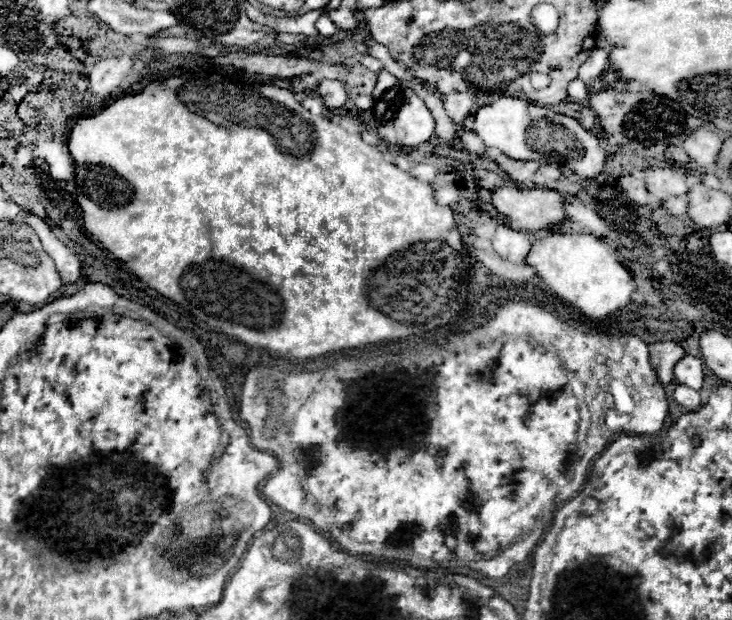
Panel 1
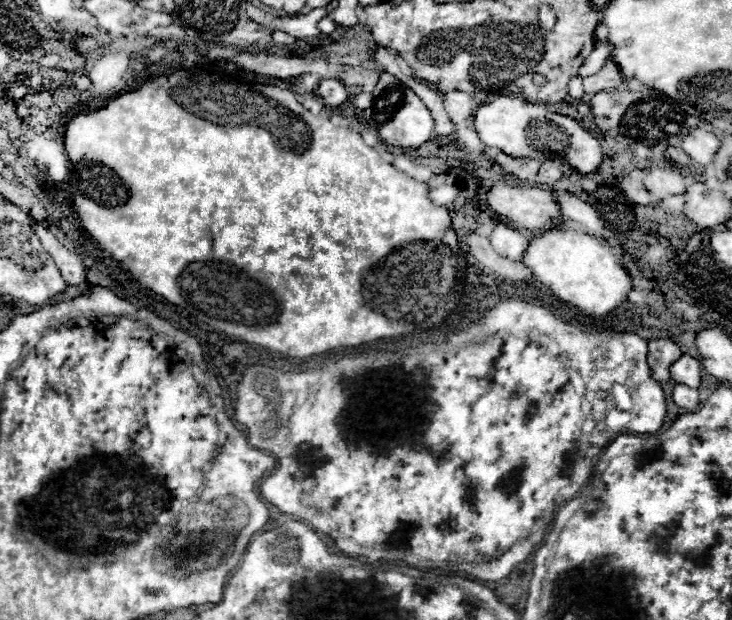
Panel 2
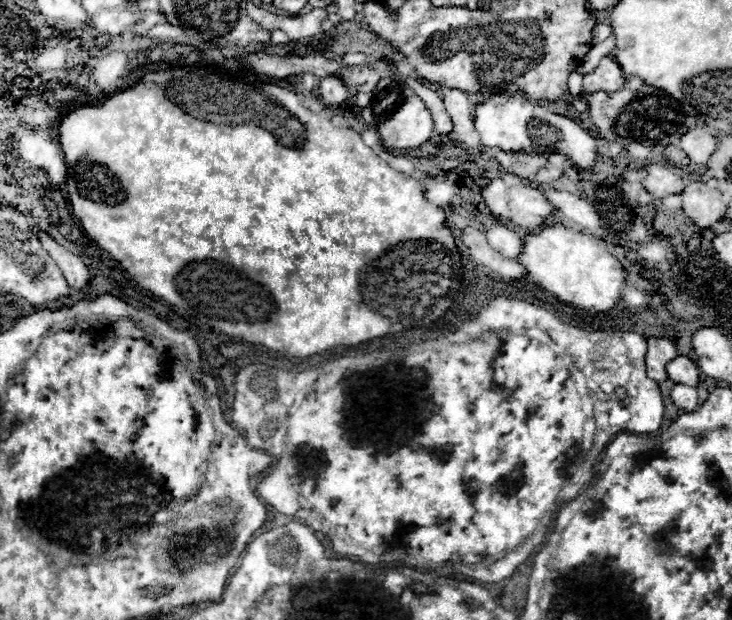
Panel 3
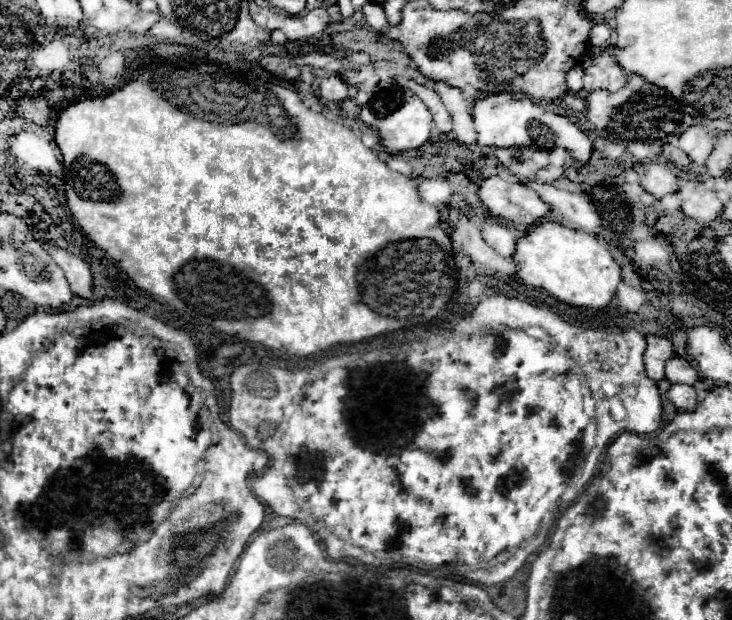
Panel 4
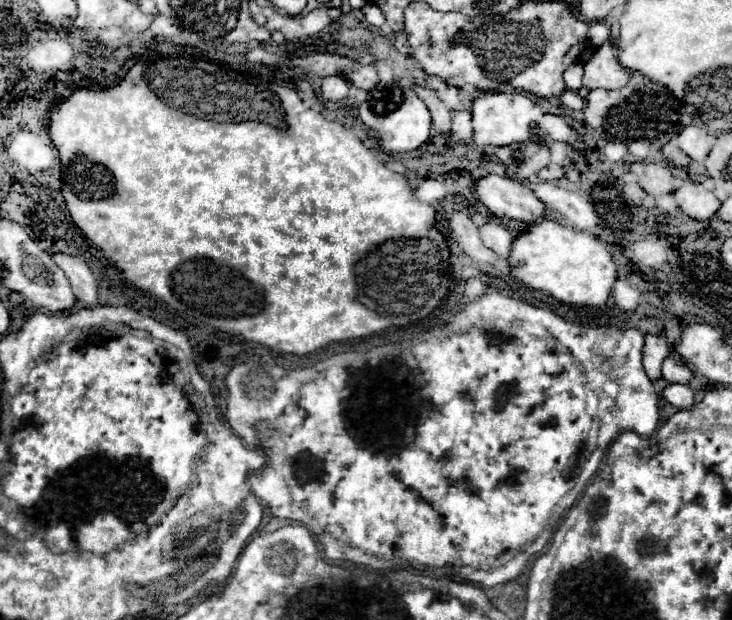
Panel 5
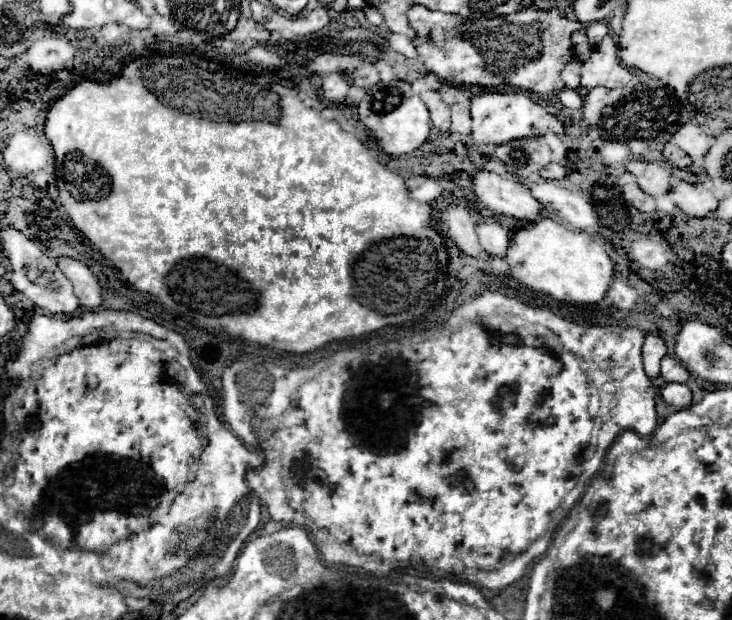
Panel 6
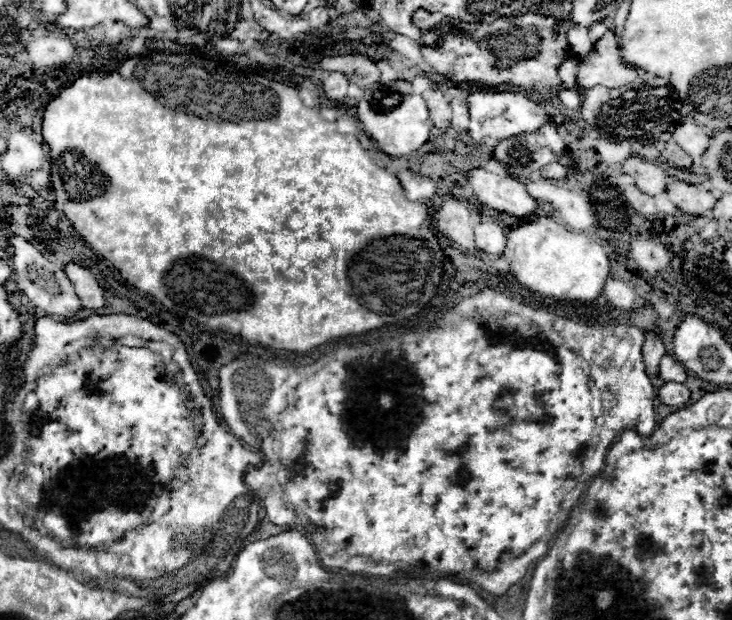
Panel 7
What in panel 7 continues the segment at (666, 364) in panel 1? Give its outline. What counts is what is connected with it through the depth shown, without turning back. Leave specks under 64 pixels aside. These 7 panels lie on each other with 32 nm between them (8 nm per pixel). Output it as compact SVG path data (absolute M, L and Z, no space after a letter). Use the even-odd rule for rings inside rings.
M646 332L646 342L642 346L642 356L644 356L644 368L646 374L658 376L660 372L660 358L666 354L666 346L662 342L660 336L656 336L654 332Z

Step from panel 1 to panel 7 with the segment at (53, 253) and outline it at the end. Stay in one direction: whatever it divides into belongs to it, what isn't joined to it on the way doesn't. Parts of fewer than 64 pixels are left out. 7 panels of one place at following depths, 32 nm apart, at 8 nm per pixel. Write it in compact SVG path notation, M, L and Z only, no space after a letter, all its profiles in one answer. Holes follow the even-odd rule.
M70 262L64 266L66 276L72 280L74 290L82 302L82 306L90 308L90 310L98 310L104 306L104 294L102 288L98 286L98 282L94 280L94 276L90 274L90 270L86 268L78 268L76 262Z

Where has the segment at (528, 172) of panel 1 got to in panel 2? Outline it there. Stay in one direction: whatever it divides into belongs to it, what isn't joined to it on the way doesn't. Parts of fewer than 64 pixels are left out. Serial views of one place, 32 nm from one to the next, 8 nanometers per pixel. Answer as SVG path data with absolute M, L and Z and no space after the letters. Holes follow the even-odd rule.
M498 154L496 156L496 162L508 172L508 174L512 174L514 178L518 178L518 180L530 180L536 172L538 172L538 168L542 166L542 160L534 160L534 158L512 158L512 156L508 156L508 154Z

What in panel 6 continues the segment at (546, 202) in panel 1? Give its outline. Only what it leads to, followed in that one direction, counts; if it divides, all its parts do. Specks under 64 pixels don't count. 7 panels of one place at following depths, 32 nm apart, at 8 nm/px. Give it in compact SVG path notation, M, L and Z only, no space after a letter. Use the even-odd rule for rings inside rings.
M480 172L474 176L472 188L478 200L496 214L512 216L526 222L534 222L540 216L542 204L520 182L502 178L492 172Z

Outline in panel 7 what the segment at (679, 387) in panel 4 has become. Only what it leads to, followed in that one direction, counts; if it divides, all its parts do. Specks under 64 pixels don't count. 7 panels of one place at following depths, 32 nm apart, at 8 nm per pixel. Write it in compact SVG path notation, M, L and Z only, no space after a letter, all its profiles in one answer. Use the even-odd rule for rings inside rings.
M666 382L660 390L658 396L664 404L668 406L684 406L690 400L690 390L686 388L686 384L678 384L678 382Z

